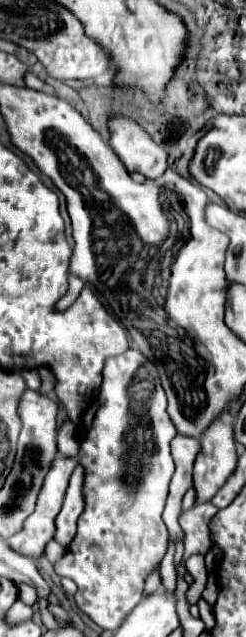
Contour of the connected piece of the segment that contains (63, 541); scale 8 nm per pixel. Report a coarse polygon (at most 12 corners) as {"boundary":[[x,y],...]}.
{"boundary":[[83,467],[71,475],[55,519],[55,541],[69,547],[83,513]]}

